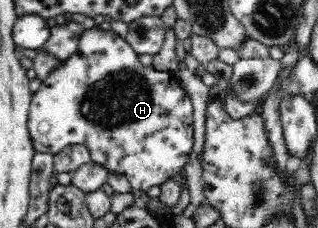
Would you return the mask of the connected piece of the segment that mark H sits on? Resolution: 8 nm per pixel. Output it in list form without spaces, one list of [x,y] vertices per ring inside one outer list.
[[[98,27],[84,30],[80,37],[78,49],[48,75],[42,86],[34,95],[32,95],[28,112],[28,130],[30,133],[30,142],[32,142],[35,153],[50,153],[56,155],[60,153],[66,146],[75,146],[76,144],[86,144],[88,149],[92,151],[92,159],[114,173],[125,175],[130,182],[133,190],[141,190],[147,192],[150,187],[160,185],[168,176],[174,175],[176,172],[183,170],[192,151],[194,141],[193,127],[193,108],[190,97],[180,85],[179,77],[172,72],[157,71],[154,67],[144,67],[139,61],[138,54],[133,47],[116,32],[112,30],[104,31]]]

